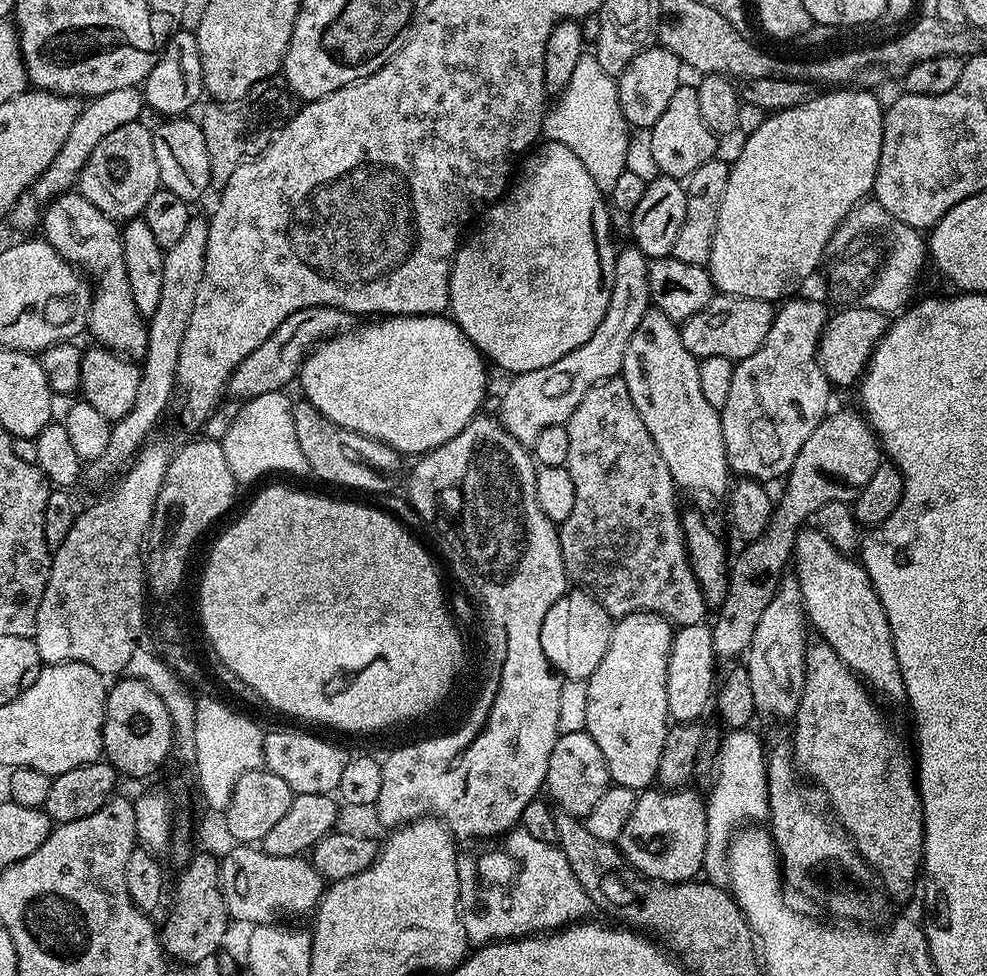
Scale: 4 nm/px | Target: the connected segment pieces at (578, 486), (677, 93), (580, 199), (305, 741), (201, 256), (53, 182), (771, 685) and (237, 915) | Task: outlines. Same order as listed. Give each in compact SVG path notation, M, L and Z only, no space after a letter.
M623 376L595 384L578 402L566 427L570 434L566 467L574 481L574 510L558 531L569 581L577 580L577 585L591 592L613 618L645 611L658 612L680 628L705 623L710 605L688 560L682 516L676 513L678 487L666 462L662 462L662 454L658 454L658 446L654 446L654 438L650 438L650 430L646 430L646 422L642 422L642 414L630 399Z
M688 82L681 83L680 88L674 90L666 110L662 110L662 115L658 118L658 122L654 122L650 131L652 133L650 154L654 154L656 171L659 175L673 176L681 182L687 181L688 176L694 174L698 166L702 166L702 162L711 160L717 155L718 138L710 130L710 126L702 122L702 114L698 110L698 94L691 83L689 85Z
M544 142L539 145L539 148L540 152L533 151L523 161L523 164L525 163L524 173L521 174L520 181L518 181L518 176L511 191L488 207L479 217L475 227L471 229L473 232L467 233L466 239L456 249L456 257L452 259L452 269L448 275L448 285L450 286L448 307L451 319L456 321L458 327L466 334L466 338L470 338L470 342L480 353L491 363L493 360L498 367L505 368L508 374L542 370L542 366L550 366L554 362L558 362L558 358L566 358L566 354L570 354L570 350L578 350L578 346L585 344L588 336L594 334L594 330L598 330L598 322L602 322L602 318L610 306L610 290L614 282L614 262L617 249L612 248L614 232L610 227L610 208L606 203L605 193L597 189L594 178L590 178L586 166L582 166L582 162L566 146Z
M280 728L277 732L264 732L263 767L278 774L294 794L332 794L336 792L342 779L342 770L346 767L349 749L339 748L320 736L311 736L308 732L291 732Z
M193 218L186 226L186 234L182 234L182 239L164 253L162 295L156 312L147 321L148 346L142 358L138 398L130 414L113 423L106 454L87 465L87 479L88 476L92 480L104 480L112 475L115 477L149 439L147 436L151 434L152 427L172 400L172 391L177 391L178 350L182 350L182 338L186 338L186 326L190 326L190 314L194 314L194 298L198 298L198 286L202 286L207 238L208 220Z
M139 87L110 90L110 94L91 97L81 107L80 116L74 122L74 130L66 134L66 142L62 142L62 150L58 150L54 162L50 162L50 166L46 166L46 170L32 183L32 187L16 199L16 205L12 207L10 213L13 226L32 228L36 224L37 227L42 220L42 206L69 191L79 181L80 171L86 166L90 154L94 154L98 142L102 142L106 134L114 134L118 126L137 123L144 111L146 111L144 94Z
M785 575L770 606L766 606L766 611L762 613L746 653L746 667L750 674L750 687L754 693L757 713L764 715L765 712L780 720L787 716L788 719L795 717L804 689L804 659L810 643L807 631L809 629L806 627L800 586L795 575Z
M232 846L220 860L220 889L226 902L226 910L233 921L241 920L247 926L271 924L277 919L279 912L311 913L320 903L326 891L324 876L313 866L311 859L304 856L267 856L256 846Z

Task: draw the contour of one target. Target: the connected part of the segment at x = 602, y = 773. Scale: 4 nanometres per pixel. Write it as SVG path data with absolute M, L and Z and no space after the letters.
M587 730L574 734L560 734L554 742L554 750L550 750L550 766L546 766L544 779L547 799L559 811L581 818L588 816L590 810L598 806L602 794L606 794L611 784L606 758L602 758L598 742L594 742Z

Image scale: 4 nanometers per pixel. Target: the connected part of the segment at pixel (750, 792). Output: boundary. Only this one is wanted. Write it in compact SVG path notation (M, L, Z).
M731 729L727 731L723 740L719 741L717 747L716 762L718 770L716 780L712 786L712 792L705 799L704 805L707 810L707 836L706 850L703 851L702 872L705 879L720 888L728 885L728 848L731 844L735 832L746 823L760 822L769 815L769 784L767 757L764 745L762 746L759 738L752 732L753 729Z

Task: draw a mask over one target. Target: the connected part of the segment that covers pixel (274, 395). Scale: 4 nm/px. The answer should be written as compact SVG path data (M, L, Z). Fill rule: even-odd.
M283 391L258 394L241 403L238 418L234 418L234 426L226 430L222 441L226 462L230 466L232 477L241 485L248 484L267 472L308 472L308 463L294 434L293 401L287 400L284 395Z

